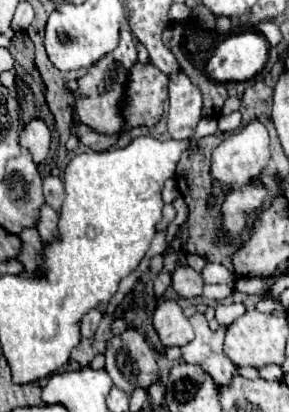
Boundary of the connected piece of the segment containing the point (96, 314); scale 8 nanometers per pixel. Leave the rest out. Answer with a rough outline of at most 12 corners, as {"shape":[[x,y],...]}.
{"shape":[[91,309],[79,321],[81,337],[91,337],[103,317],[101,309]]}

